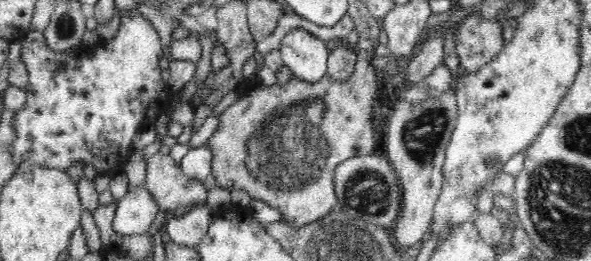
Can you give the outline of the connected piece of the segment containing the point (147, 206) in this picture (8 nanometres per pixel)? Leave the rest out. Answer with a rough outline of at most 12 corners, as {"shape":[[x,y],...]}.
{"shape":[[143,185],[115,203],[113,230],[146,233],[158,215]]}

